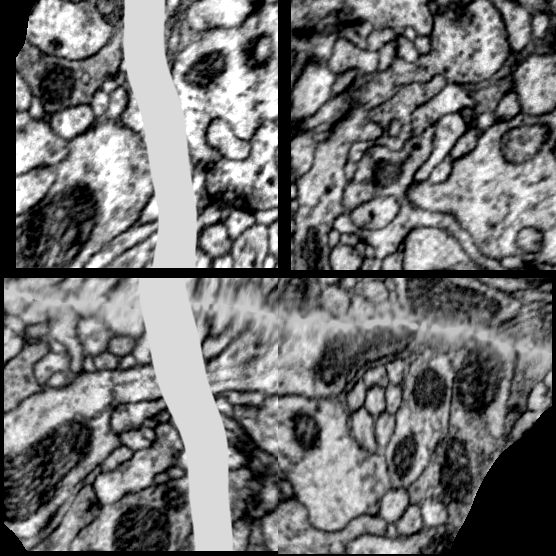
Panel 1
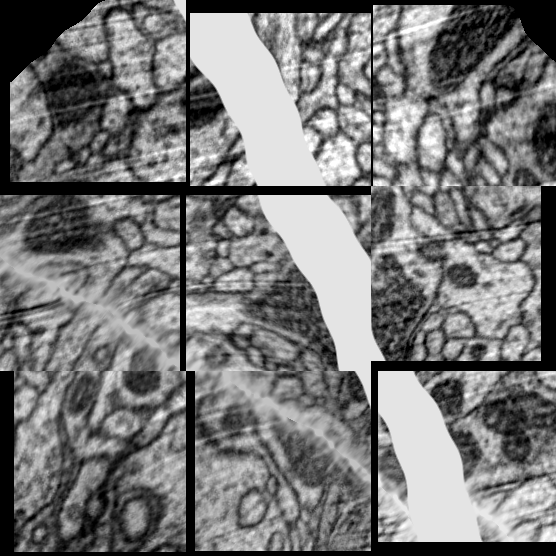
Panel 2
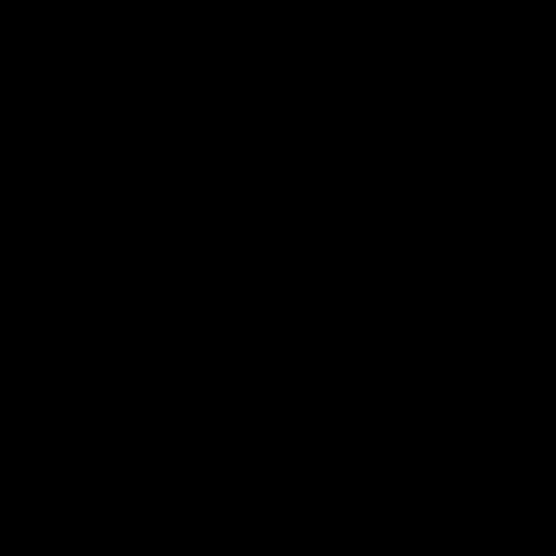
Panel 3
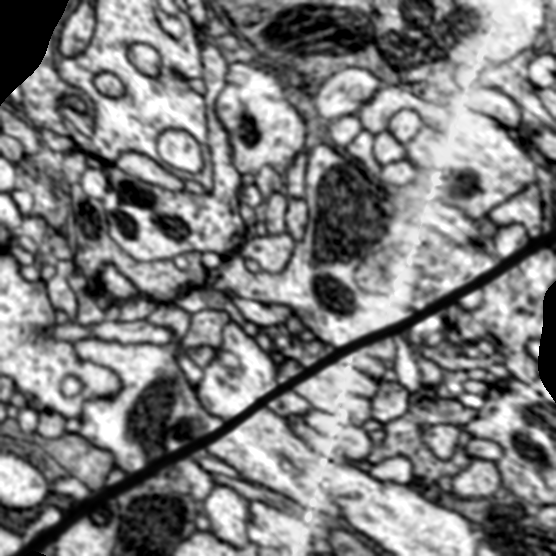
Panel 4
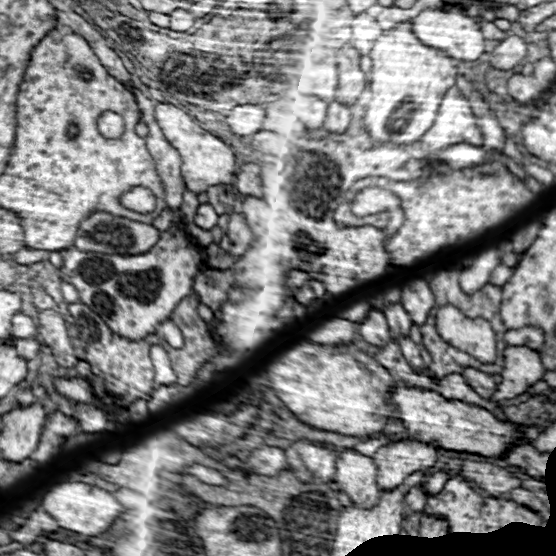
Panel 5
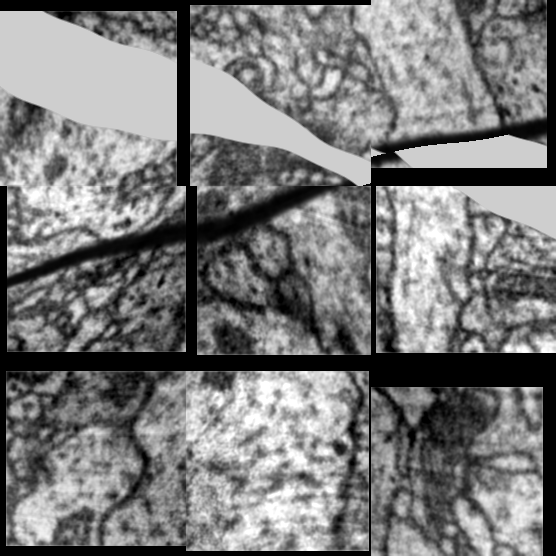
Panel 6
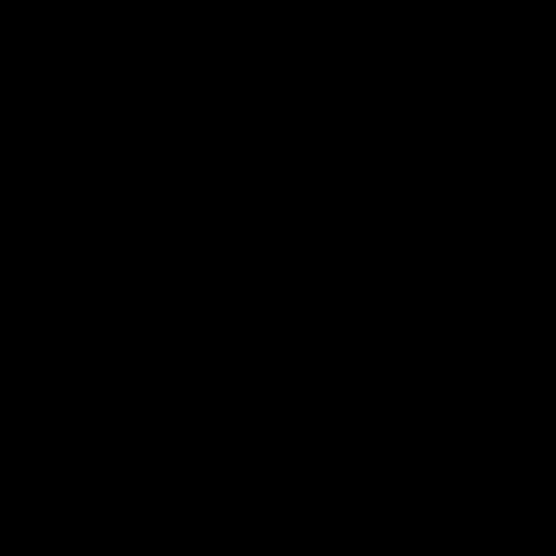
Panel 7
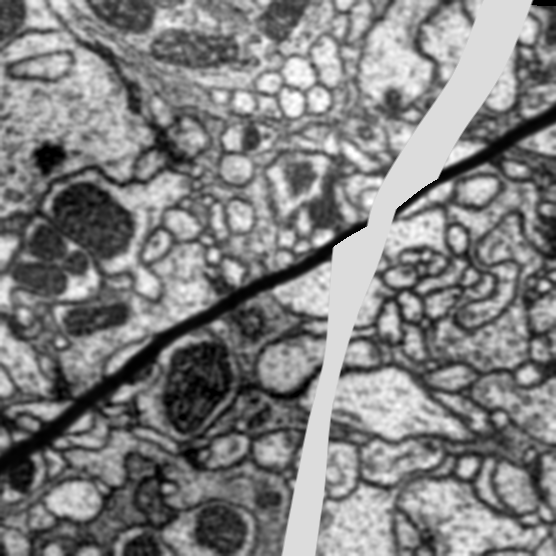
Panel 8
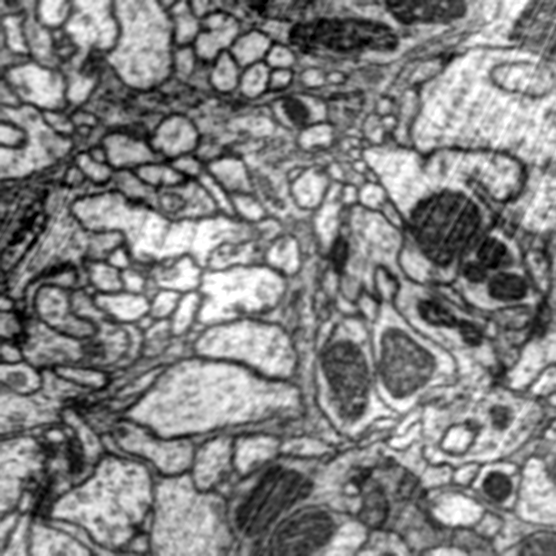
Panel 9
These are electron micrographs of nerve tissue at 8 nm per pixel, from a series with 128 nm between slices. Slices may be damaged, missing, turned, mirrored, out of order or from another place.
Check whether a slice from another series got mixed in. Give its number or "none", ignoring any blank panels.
6

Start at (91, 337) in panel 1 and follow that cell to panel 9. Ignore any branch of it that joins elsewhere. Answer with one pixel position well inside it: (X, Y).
(126, 308)

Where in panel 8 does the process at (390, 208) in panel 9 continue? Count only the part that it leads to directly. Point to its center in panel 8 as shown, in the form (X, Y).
(160, 243)

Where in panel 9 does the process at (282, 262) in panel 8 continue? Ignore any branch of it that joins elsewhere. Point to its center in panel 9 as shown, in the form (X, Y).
(267, 229)

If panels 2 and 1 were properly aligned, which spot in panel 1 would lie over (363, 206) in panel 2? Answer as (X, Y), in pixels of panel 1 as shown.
(230, 331)

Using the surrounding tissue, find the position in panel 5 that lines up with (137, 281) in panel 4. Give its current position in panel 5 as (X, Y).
(150, 373)

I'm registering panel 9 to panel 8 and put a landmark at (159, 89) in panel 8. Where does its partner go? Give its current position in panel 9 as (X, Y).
(391, 80)

